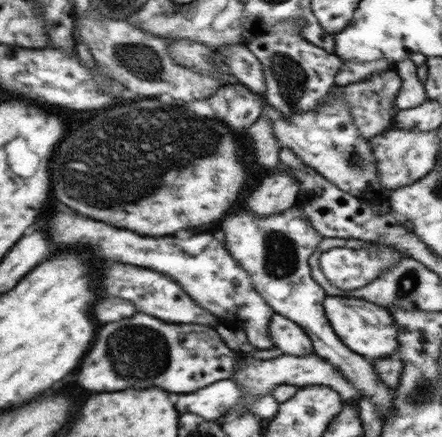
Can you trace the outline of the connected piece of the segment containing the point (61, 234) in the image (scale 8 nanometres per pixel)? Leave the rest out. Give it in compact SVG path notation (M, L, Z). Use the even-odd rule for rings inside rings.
M54 211L48 217L48 231L51 241L62 245L82 245L92 247L98 257L114 259L120 263L138 265L144 269L154 269L174 277L208 312L220 317L224 322L244 329L248 342L256 350L272 350L274 343L268 334L268 325L274 315L274 308L264 301L252 285L250 275L232 257L225 243L218 241L214 235L202 233L190 239L176 237L142 237L134 231L114 229L102 221L82 219L80 215L70 215L64 211Z

